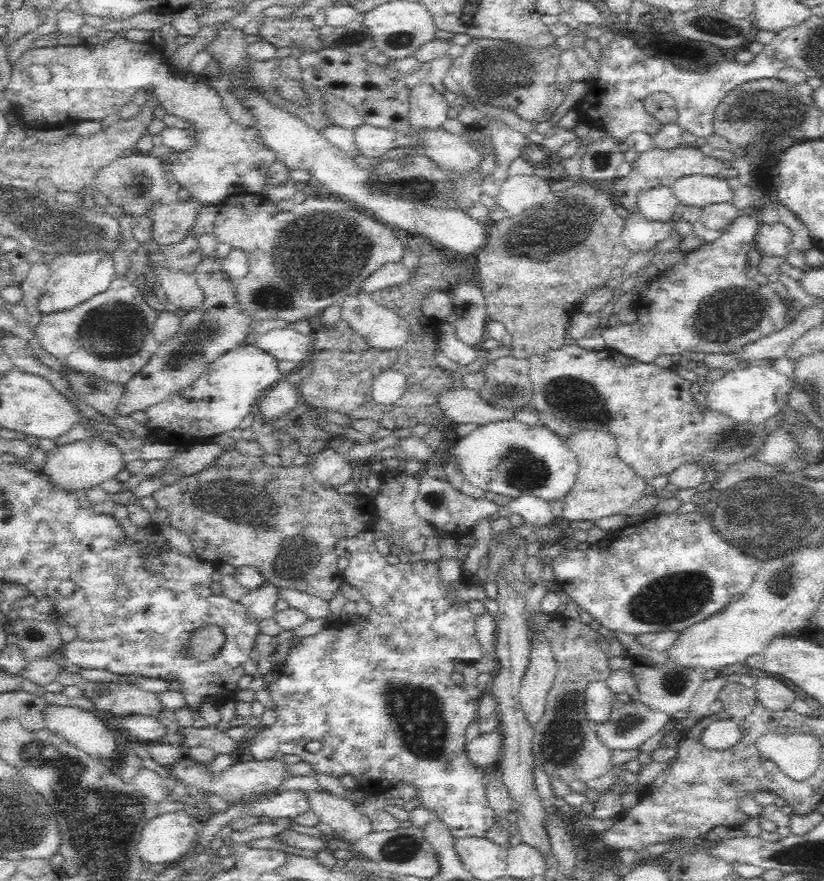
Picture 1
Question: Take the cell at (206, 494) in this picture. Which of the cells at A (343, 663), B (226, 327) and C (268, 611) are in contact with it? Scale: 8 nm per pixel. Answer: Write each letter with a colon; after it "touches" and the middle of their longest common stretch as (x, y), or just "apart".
A: touches (348, 537)
B: apart
C: touches (273, 584)

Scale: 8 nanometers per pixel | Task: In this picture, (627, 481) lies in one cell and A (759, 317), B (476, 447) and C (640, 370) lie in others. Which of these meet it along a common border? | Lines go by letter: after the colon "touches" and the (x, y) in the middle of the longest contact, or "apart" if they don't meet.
A: apart
B: touches (577, 464)
C: touches (616, 449)

